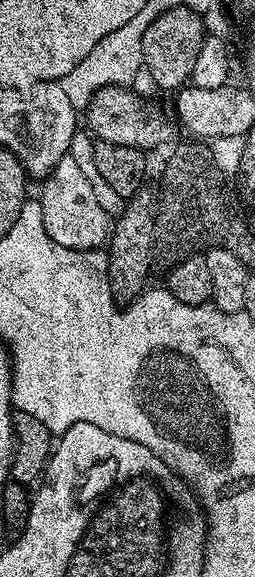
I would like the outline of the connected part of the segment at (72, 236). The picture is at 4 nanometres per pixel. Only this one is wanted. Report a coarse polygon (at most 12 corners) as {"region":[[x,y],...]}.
{"region":[[77,160],[42,186],[43,230],[70,250],[98,250],[112,219]]}

